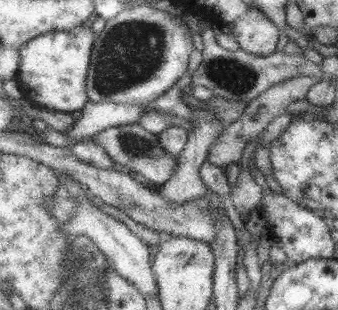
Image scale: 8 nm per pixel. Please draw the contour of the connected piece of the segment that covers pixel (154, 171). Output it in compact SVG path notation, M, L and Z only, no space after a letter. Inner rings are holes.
M139 125L107 127L88 141L103 145L105 153L109 155L109 159L115 163L115 166L125 169L127 172L135 172L144 176L156 188L167 182L177 166L177 157L171 157L165 149L161 149L161 145L158 145L157 134L149 133L145 129L141 129Z

